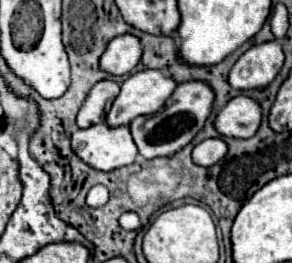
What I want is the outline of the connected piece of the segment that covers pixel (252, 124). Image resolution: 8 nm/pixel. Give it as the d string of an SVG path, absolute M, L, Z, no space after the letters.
M247 95L231 99L217 113L215 119L215 129L223 137L237 137L237 139L253 137L259 125L261 125L261 105Z

